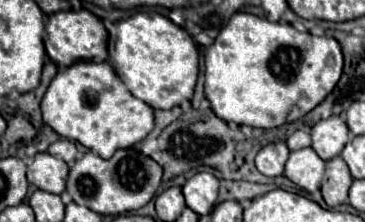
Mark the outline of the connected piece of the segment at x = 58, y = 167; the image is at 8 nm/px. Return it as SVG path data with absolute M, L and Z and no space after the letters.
M38 153L28 165L28 181L42 191L60 195L66 189L66 179L68 165L50 153Z

